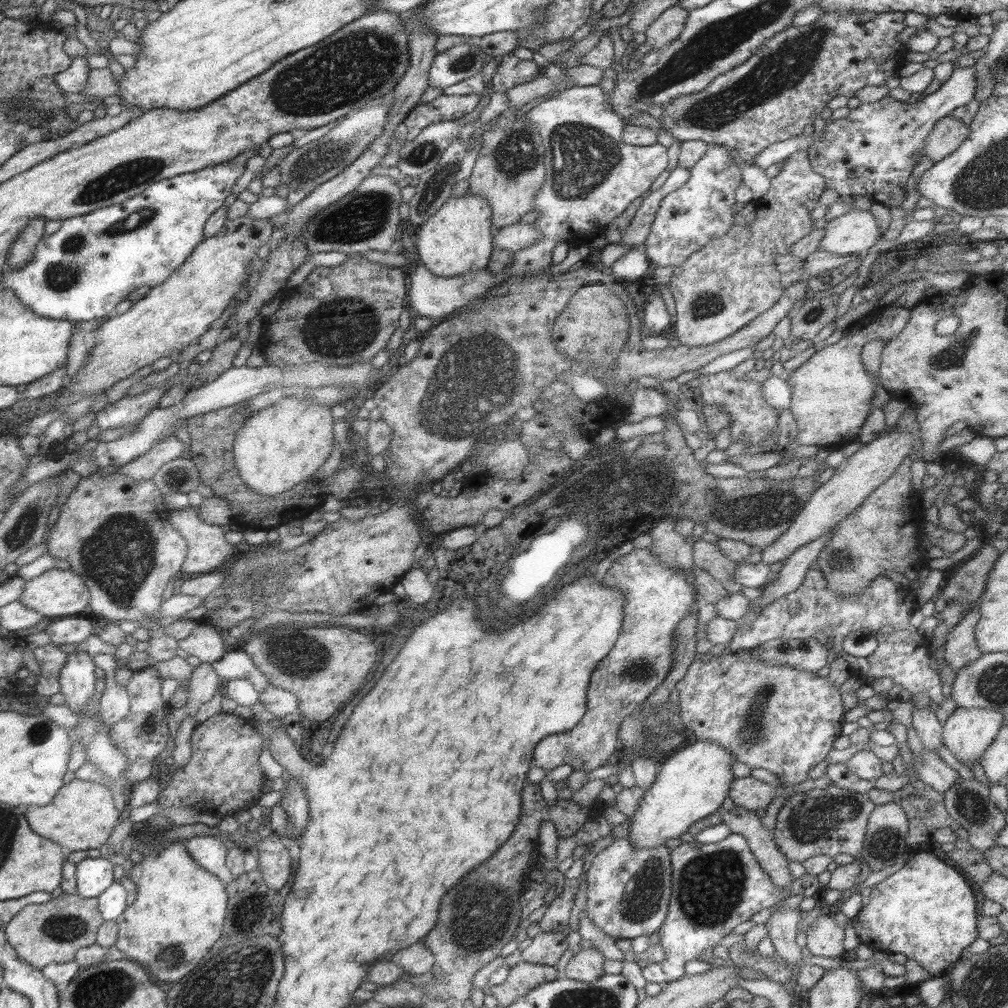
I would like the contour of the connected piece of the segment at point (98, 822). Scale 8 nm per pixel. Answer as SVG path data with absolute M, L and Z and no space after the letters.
M72 779L65 784L47 806L27 806L24 816L31 830L39 836L53 840L64 851L89 850L89 848L101 848L101 844L107 840L111 830L122 815L113 806L111 793L105 785L93 781Z

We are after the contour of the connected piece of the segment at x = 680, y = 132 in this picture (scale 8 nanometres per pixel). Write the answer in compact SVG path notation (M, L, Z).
M822 12L819 18L805 26L788 26L768 38L745 62L716 76L701 91L672 98L662 107L662 118L657 119L665 131L680 143L701 140L722 144L736 150L748 164L762 149L777 141L787 140L800 134L801 129L820 116L827 102L834 96L852 97L863 86L884 85L885 78L897 75L907 62L904 58L906 45L895 36L905 28L903 12Z

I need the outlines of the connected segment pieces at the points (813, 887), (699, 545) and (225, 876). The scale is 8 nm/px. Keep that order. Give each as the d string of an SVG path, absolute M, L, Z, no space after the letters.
M735 833L716 843L683 842L671 849L669 856L672 891L666 917L657 930L660 957L641 970L646 982L662 985L681 978L687 962L699 957L704 950L712 950L732 928L749 920L762 908L796 894L816 898L822 890L817 877L805 873L801 880L794 881L794 889L781 891L761 870L745 838Z
M704 536L695 541L692 544L692 561L695 567L706 570L715 580L718 580L728 593L739 593L743 587L731 580L738 563L721 554L715 539Z
M224 835L193 836L184 841L191 858L224 884L235 879L225 866L228 845L234 842Z

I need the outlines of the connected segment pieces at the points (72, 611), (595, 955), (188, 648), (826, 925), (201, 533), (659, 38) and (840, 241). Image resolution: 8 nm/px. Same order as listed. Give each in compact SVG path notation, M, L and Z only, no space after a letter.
M50 568L27 580L17 601L44 616L75 616L88 606L89 591L71 569Z
M591 944L589 948L585 950L581 949L572 955L565 966L565 976L571 980L578 980L588 983L589 981L595 980L597 977L600 977L604 974L603 960L603 953Z
M201 624L195 626L183 640L178 640L178 647L207 664L219 660L229 648L219 636L218 629Z
M833 912L813 918L805 933L806 948L811 954L827 958L843 954L844 928L837 925Z
M191 505L171 510L168 521L173 530L176 530L185 539L186 555L180 568L183 577L213 573L236 554L234 545L223 539L223 530L220 526L213 526L203 522L197 516L196 511L191 508Z
M673 5L666 8L648 27L644 35L646 42L652 49L664 47L669 41L675 40L684 28L688 10Z
M851 209L843 216L821 222L821 228L823 238L819 240L818 247L835 255L853 257L853 253L865 253L882 238L869 210L861 212Z

